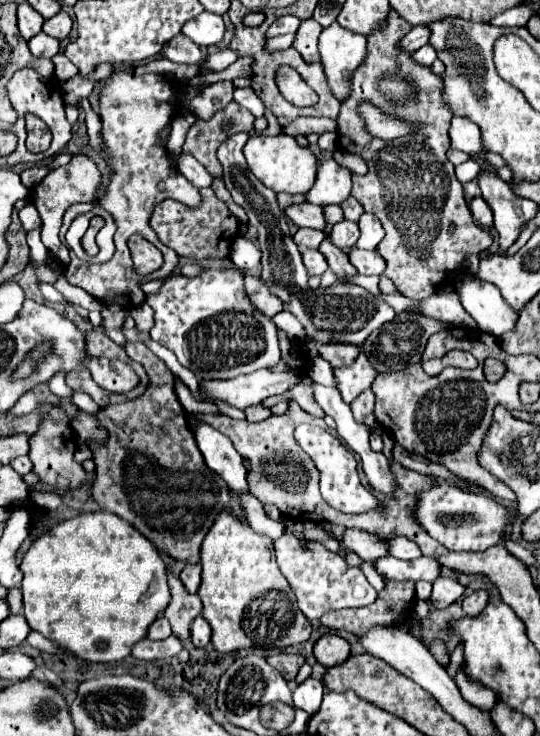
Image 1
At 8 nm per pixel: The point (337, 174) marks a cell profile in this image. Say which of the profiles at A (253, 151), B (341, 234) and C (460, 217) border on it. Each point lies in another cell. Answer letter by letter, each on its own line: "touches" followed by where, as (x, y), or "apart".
A: touches (314, 179)
B: apart
C: touches (352, 184)

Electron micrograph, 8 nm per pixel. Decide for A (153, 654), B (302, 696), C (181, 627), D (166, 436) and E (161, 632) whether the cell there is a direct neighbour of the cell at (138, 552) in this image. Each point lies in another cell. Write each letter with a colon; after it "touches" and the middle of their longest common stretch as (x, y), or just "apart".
A: touches (133, 646)
B: apart
C: touches (169, 591)
D: touches (133, 527)
E: touches (151, 623)

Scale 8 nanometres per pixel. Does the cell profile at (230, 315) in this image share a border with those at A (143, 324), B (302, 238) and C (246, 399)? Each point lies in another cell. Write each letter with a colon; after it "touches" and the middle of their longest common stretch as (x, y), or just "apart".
A: touches (153, 315)
B: apart
C: touches (236, 375)

